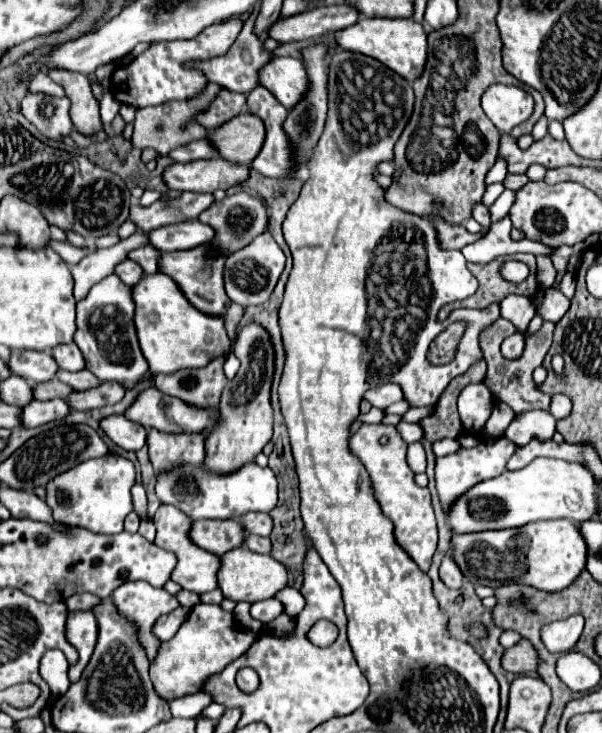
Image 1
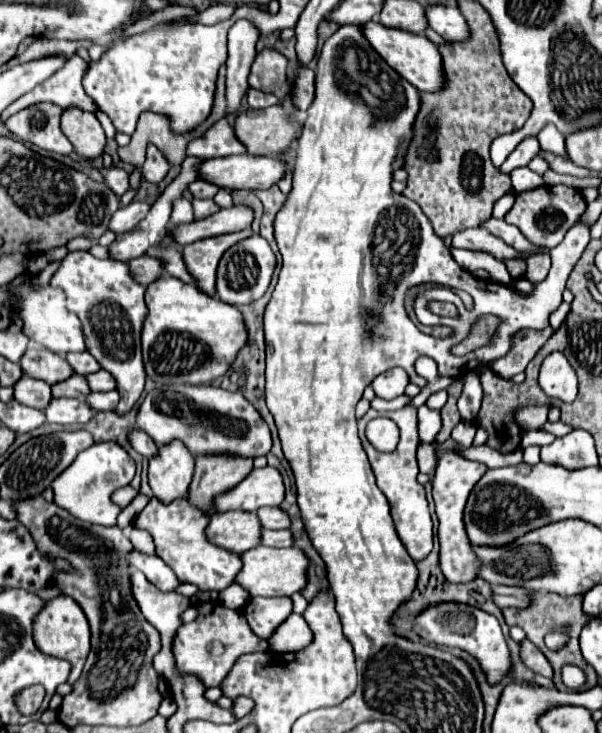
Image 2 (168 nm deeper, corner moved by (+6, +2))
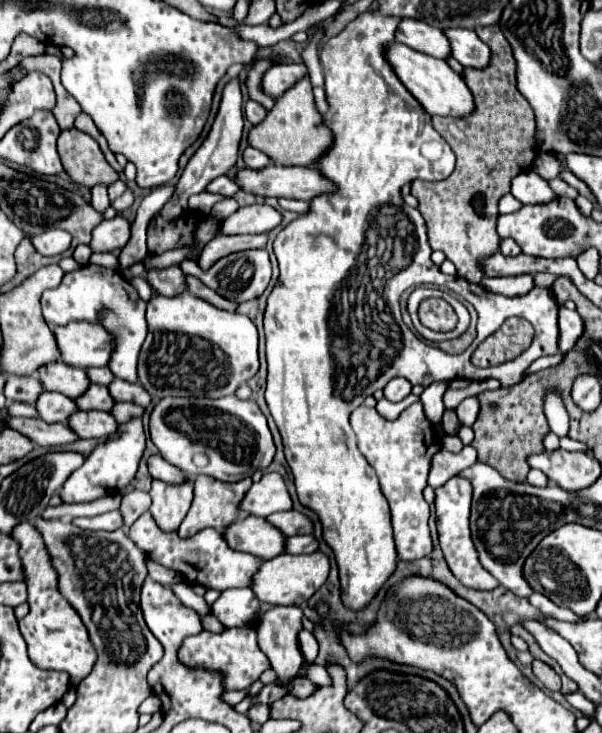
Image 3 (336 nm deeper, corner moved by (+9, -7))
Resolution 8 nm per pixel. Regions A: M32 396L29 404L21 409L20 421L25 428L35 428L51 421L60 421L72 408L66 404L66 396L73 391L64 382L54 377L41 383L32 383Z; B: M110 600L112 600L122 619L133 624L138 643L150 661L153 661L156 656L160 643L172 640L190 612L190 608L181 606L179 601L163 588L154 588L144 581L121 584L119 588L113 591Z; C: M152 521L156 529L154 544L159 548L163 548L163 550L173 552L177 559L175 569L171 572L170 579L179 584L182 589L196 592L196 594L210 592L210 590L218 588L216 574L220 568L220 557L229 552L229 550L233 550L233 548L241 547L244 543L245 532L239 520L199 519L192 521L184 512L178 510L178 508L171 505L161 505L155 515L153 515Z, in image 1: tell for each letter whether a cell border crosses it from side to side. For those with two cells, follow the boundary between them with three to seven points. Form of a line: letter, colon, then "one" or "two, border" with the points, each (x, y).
A: two, border (34, 399), (47, 400), (61, 397), (65, 400)
B: two, border (179, 605), (159, 616), (152, 623), (150, 630), (159, 643)
C: two, border (192, 521), (187, 532), (188, 537), (196, 545), (219, 557)

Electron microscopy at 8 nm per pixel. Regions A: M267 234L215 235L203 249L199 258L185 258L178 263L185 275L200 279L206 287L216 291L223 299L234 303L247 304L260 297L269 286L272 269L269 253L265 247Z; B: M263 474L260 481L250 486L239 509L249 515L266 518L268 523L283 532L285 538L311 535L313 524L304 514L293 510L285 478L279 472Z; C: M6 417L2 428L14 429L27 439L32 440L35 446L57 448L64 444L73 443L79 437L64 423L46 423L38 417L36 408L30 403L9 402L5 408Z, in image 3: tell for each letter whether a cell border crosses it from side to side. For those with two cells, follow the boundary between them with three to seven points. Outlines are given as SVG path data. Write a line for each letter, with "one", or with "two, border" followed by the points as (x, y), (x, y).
A: two, border (264, 248), (247, 248), (232, 252), (216, 260), (206, 270), (197, 264), (197, 260)
B: two, border (292, 510), (272, 512), (265, 517)
C: two, border (6, 414), (21, 415), (36, 416)

